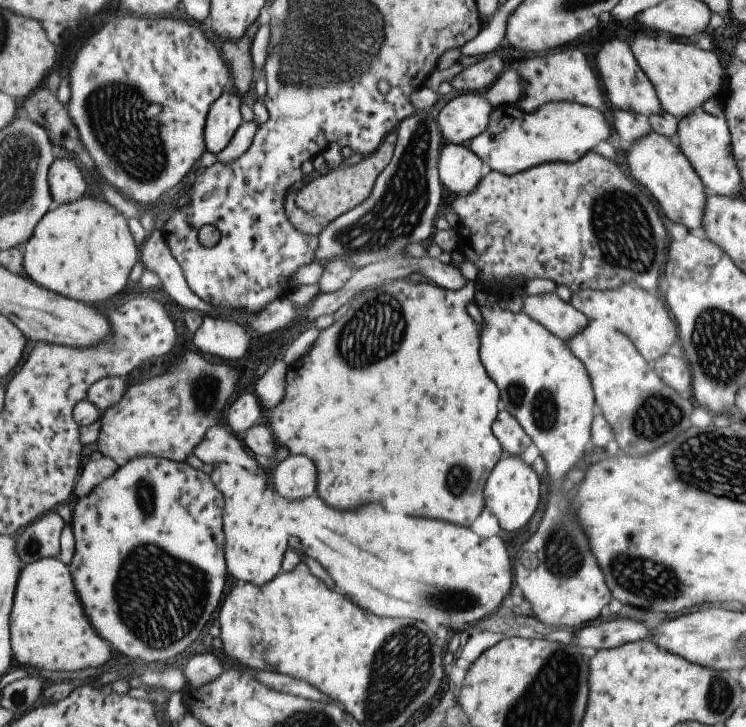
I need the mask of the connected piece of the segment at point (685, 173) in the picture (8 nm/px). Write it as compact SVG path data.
M651 131L638 138L625 154L631 174L655 196L656 202L668 216L669 223L679 222L687 230L702 227L705 186L672 137Z

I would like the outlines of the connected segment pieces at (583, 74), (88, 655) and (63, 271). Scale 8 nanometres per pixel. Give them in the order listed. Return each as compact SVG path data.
M565 48L547 56L533 56L518 60L516 71L519 73L523 92L519 108L525 112L538 111L542 104L555 102L555 100L576 102L591 108L603 108L606 99L606 88L601 76L597 76L597 68L593 70L591 62L587 66L587 56L577 48Z
M57 558L35 561L21 571L10 618L14 658L23 666L53 672L81 672L103 666L109 662L113 648L93 630L75 592L73 576Z
M87 194L72 203L62 204L49 211L34 230L34 235L23 246L24 263L28 276L45 288L55 288L57 294L77 298L89 304L101 304L121 294L131 276L131 268L140 261L140 247L127 227L128 218L101 196Z

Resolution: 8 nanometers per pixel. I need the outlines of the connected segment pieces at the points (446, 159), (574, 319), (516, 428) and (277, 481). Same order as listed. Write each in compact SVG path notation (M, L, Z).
M446 143L439 157L440 179L451 192L466 195L483 180L488 168L481 157L467 146Z
M556 291L545 294L531 295L523 298L523 311L529 316L532 316L535 320L538 320L545 328L550 329L557 336L560 336L564 341L568 340L581 332L589 323L588 316L573 306L572 302L565 302Z
M507 410L498 414L495 422L495 436L502 440L503 448L506 448L510 455L519 456L534 443L522 424Z
M289 455L273 474L273 490L282 503L300 501L317 492L317 468L311 458Z

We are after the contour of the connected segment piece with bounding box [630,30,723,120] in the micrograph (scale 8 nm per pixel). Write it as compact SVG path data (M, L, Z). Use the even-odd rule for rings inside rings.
M639 31L641 34L631 36L631 48L637 57L643 72L652 80L659 98L662 100L662 108L671 113L678 120L694 111L695 107L702 106L707 99L713 98L713 94L720 90L722 84L721 64L713 50L701 50L697 46L671 40L671 36L665 34Z

